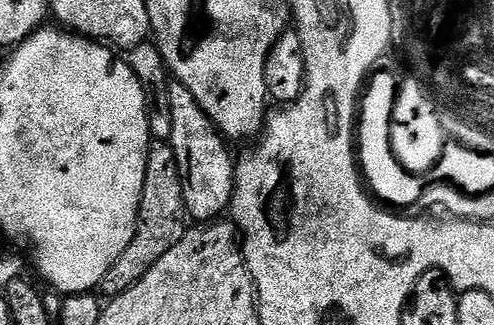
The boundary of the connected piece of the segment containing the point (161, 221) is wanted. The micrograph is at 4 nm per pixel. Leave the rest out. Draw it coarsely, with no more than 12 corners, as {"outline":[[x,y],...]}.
{"outline":[[148,167],[140,224],[106,286],[139,283],[188,232],[184,182]]}

